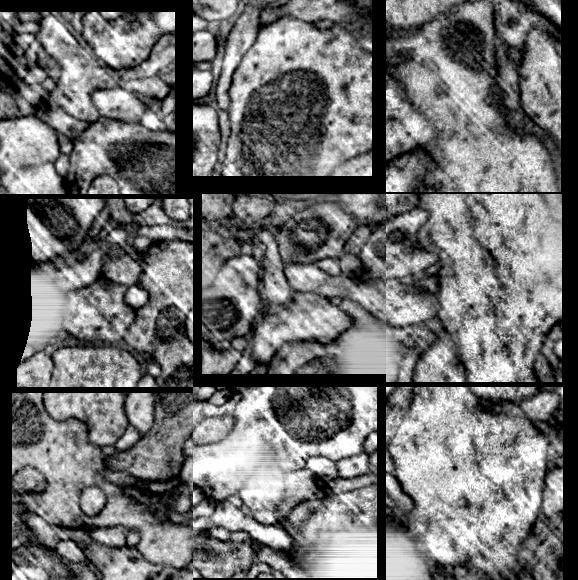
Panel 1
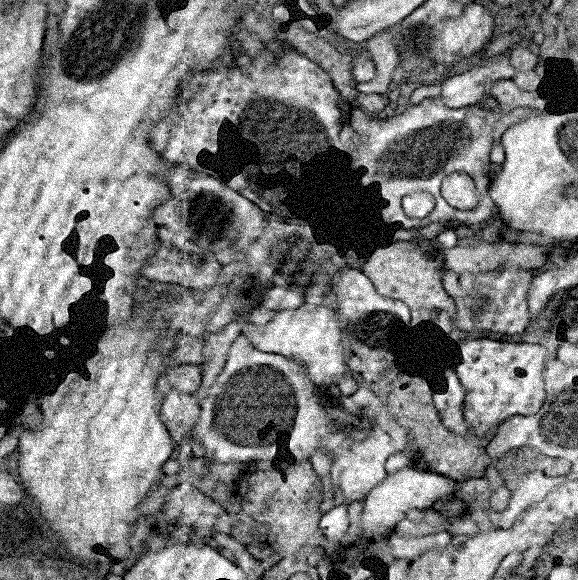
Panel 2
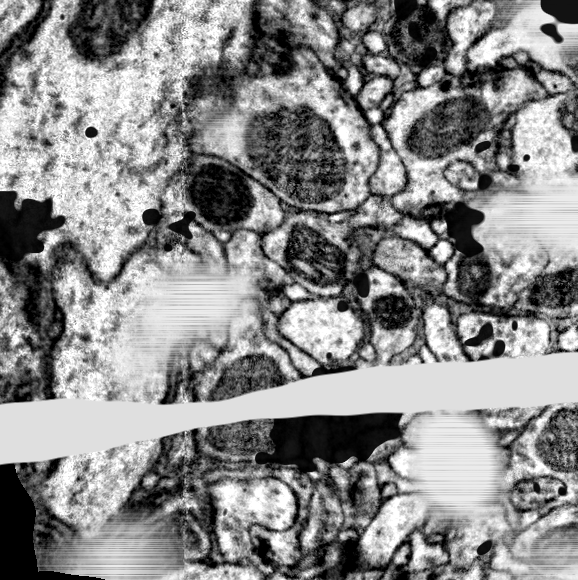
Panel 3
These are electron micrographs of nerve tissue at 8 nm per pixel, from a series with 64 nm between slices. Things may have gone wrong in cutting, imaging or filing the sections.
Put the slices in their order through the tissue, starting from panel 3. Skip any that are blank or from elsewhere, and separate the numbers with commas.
3, 2, 1

